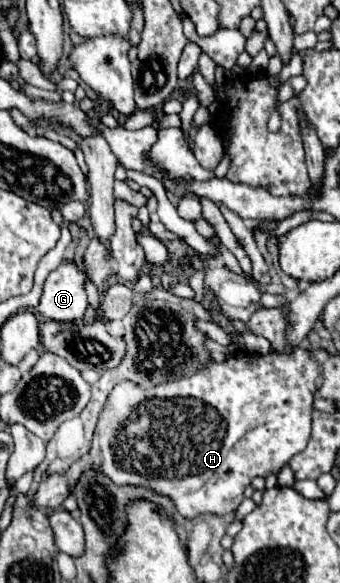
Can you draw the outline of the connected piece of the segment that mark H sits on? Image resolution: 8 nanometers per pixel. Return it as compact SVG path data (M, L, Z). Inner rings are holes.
M303 344L291 354L269 352L265 356L231 356L221 364L211 362L195 376L159 384L155 388L139 388L131 382L123 382L109 394L107 408L93 434L91 452L75 462L69 472L47 476L29 500L29 506L37 510L59 508L71 492L75 476L79 476L83 468L101 468L115 484L143 484L167 494L185 518L209 512L219 516L233 512L243 500L245 486L251 484L255 476L265 478L277 474L291 456L307 446L311 434L311 404L319 376L321 368L315 350Z

